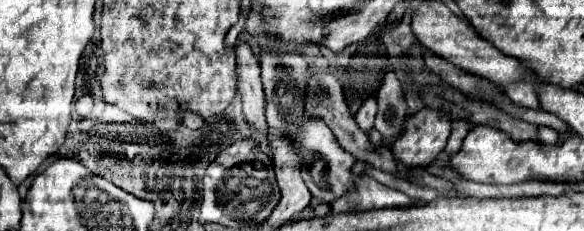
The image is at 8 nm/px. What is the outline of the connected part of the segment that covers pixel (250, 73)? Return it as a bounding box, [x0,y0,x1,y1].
[235,43,267,131]

